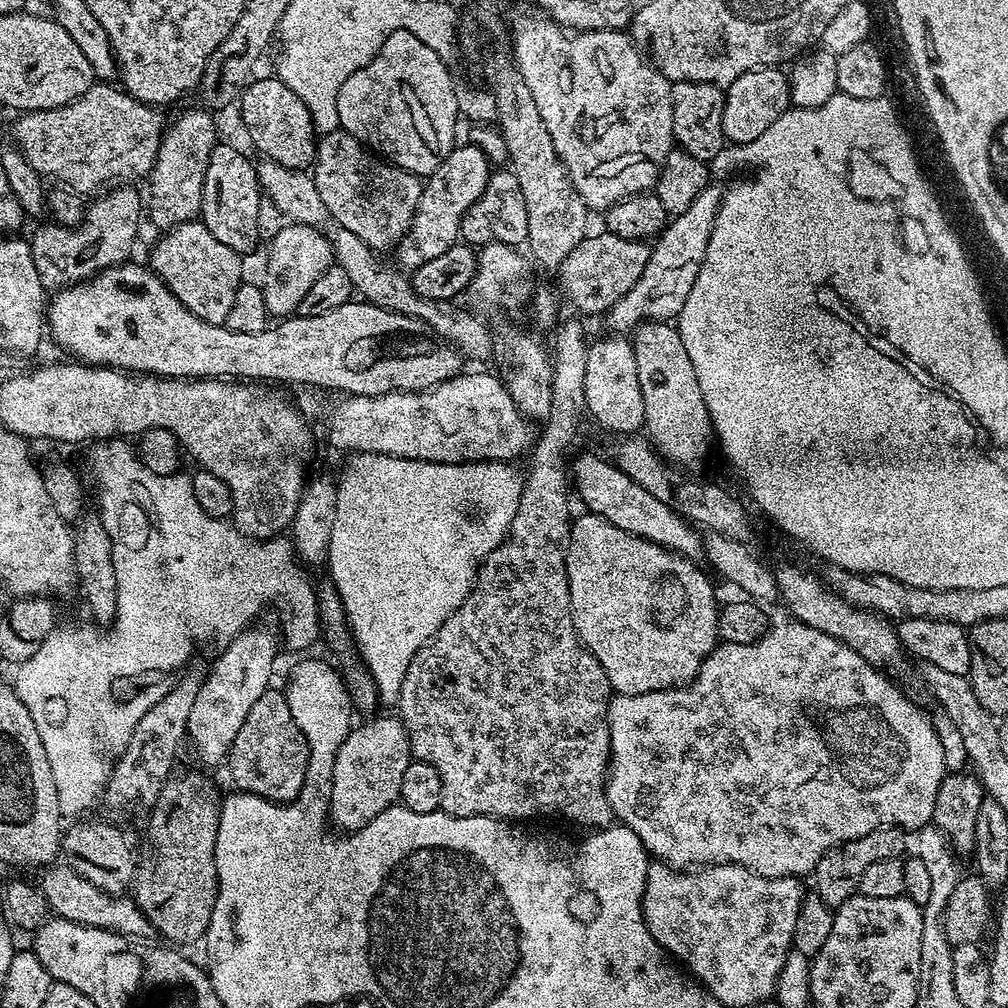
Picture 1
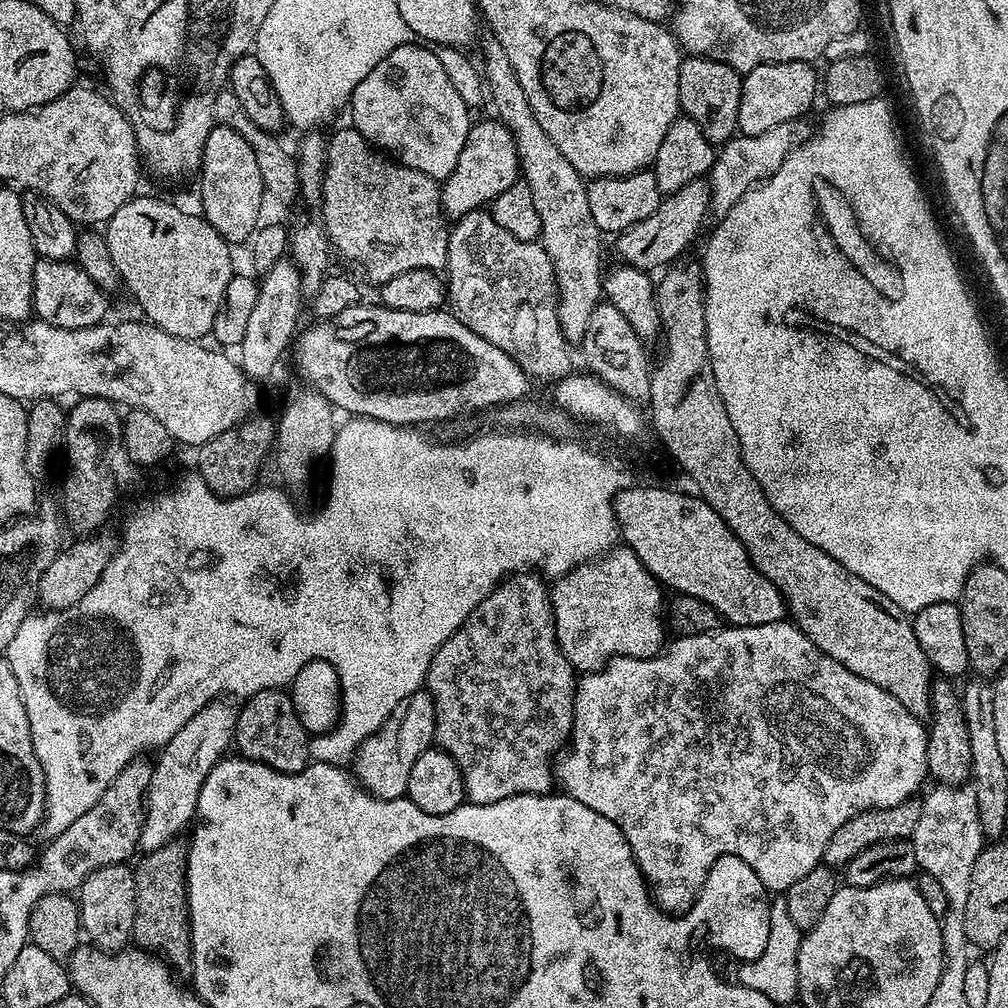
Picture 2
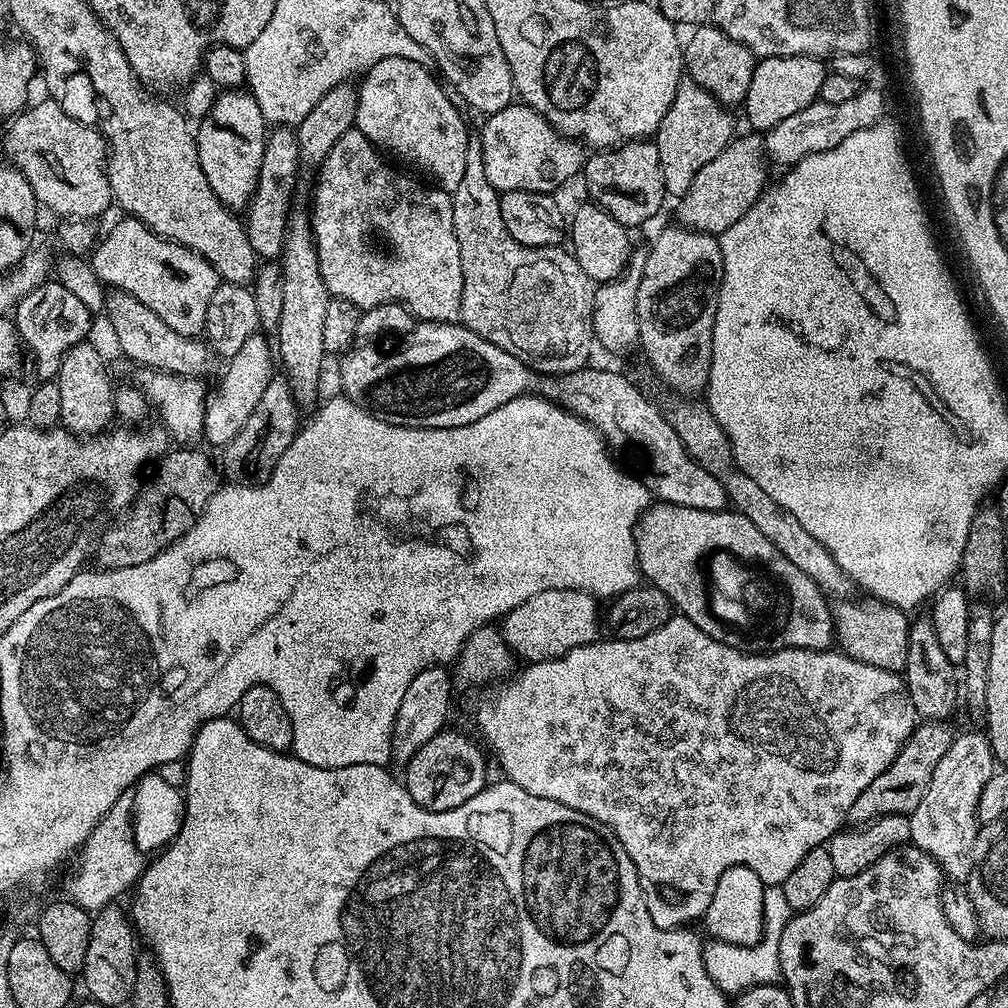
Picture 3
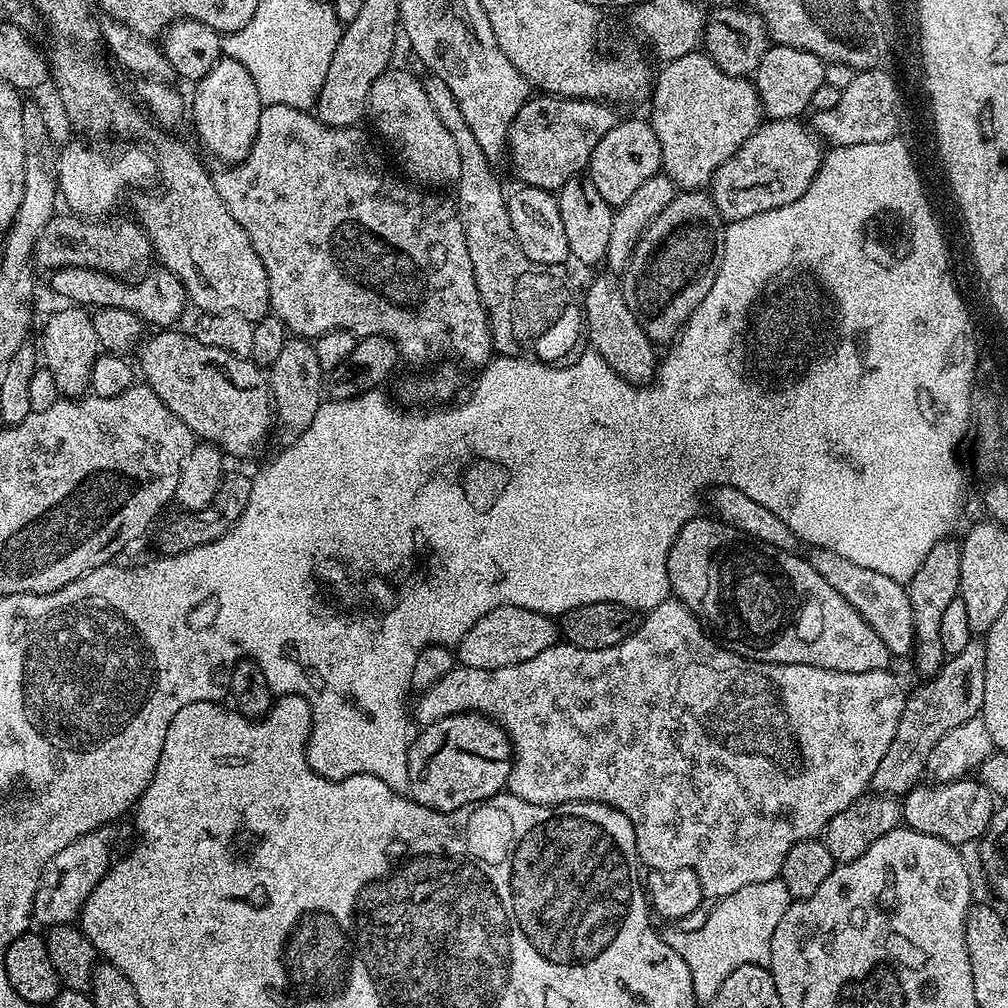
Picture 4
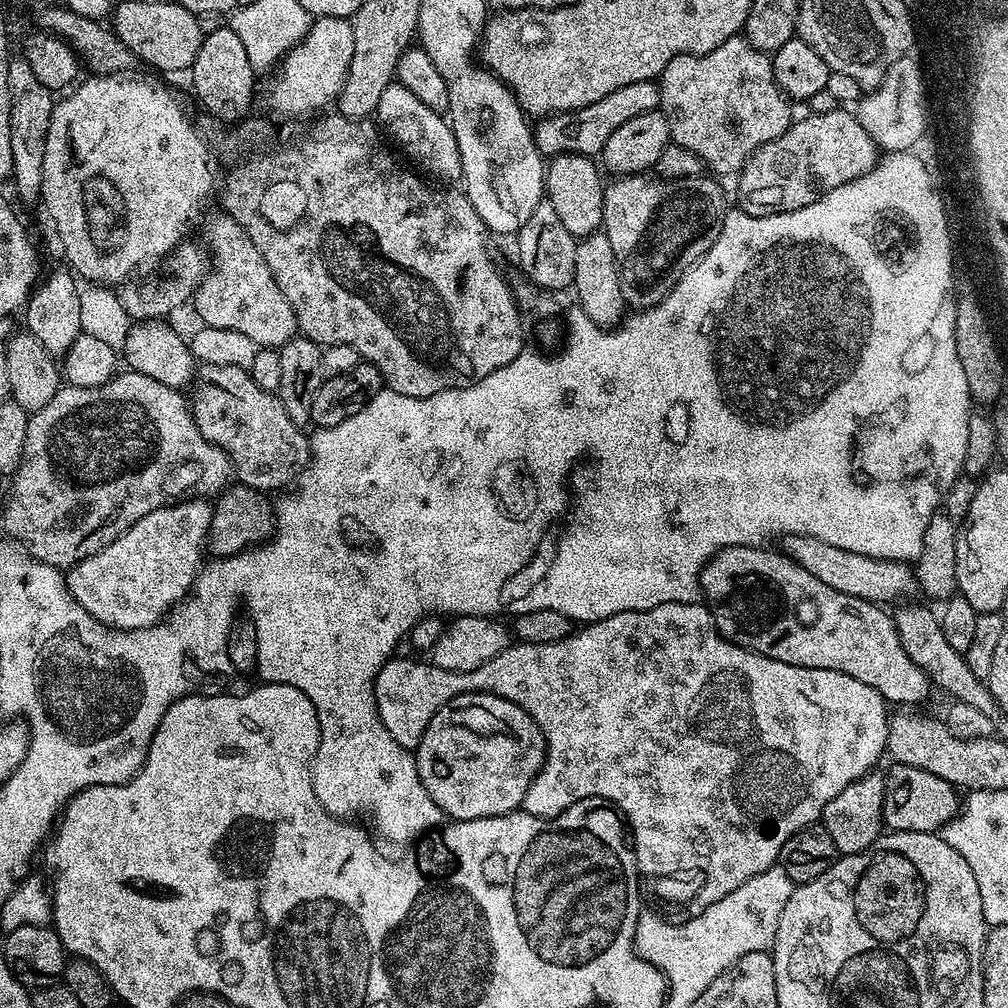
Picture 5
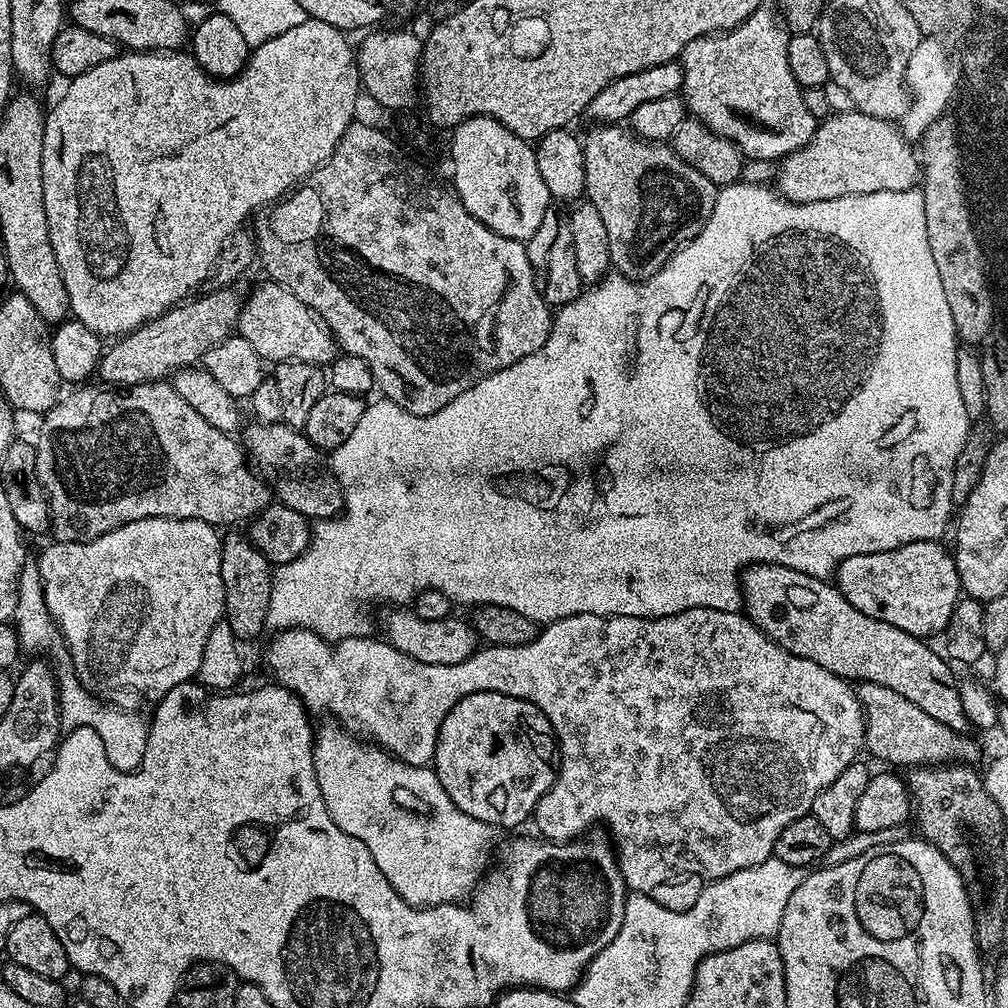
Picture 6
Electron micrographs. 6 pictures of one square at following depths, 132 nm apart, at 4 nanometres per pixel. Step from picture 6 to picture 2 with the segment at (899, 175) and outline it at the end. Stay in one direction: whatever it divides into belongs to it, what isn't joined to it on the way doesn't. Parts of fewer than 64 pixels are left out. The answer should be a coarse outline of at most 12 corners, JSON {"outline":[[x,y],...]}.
{"outline":[[704,178],[619,233],[621,261],[649,274],[679,261],[709,219]]}

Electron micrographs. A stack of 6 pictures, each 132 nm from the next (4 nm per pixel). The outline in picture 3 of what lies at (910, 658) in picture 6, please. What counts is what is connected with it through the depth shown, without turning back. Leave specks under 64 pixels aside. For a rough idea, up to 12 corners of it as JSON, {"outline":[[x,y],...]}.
{"outline":[[653,503],[639,575],[739,652],[833,647],[829,597],[750,518]]}

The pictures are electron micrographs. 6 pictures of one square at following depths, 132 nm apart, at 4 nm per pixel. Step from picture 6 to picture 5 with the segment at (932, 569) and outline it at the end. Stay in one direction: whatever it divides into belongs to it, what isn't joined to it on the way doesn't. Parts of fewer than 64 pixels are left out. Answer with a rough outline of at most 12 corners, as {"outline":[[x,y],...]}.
{"outline":[[788,534],[784,555],[826,586],[881,606],[917,595],[911,563]]}

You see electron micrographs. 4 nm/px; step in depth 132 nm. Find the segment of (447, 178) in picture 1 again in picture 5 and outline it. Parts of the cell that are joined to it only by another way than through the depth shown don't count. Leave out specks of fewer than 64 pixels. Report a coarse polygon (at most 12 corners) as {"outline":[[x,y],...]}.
{"outline":[[630,82],[535,125],[541,156],[596,158],[606,138],[660,106],[659,83]]}

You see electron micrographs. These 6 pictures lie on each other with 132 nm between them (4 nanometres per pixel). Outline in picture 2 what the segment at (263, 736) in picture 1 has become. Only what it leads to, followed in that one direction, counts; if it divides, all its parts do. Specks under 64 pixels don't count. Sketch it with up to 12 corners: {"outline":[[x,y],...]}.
{"outline":[[267,688],[236,713],[239,755],[275,772],[309,767],[291,695]]}

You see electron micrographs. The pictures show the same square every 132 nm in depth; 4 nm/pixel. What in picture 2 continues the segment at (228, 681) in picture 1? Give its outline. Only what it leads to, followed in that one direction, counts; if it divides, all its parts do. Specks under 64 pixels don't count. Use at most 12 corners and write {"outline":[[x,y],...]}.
{"outline":[[207,704],[159,749],[141,853],[195,821],[237,709]]}

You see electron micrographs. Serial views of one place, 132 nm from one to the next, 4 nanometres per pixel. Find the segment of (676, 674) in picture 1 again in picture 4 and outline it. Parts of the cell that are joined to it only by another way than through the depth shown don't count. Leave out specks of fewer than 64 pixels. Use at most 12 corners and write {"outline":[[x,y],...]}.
{"outline":[[503,604],[455,645],[461,668],[498,670],[558,640],[553,617]]}

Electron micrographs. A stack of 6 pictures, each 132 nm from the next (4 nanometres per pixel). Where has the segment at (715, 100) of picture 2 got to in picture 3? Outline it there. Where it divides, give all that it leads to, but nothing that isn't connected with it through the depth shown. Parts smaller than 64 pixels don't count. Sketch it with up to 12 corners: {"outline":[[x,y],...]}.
{"outline":[[711,22],[683,45],[687,79],[743,105],[757,57]]}

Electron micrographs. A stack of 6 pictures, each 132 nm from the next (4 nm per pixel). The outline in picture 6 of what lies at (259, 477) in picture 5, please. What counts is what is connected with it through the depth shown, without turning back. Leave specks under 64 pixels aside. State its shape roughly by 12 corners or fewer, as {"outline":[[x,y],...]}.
{"outline":[[283,422],[242,432],[279,503],[313,521],[344,497],[321,449]]}

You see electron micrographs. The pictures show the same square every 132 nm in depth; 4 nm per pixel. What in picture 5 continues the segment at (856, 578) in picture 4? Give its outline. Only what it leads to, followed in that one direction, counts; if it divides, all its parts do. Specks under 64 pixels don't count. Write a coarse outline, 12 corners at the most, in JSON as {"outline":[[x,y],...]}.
{"outline":[[904,602],[894,619],[910,660],[958,704],[992,716],[996,700],[939,615]]}

